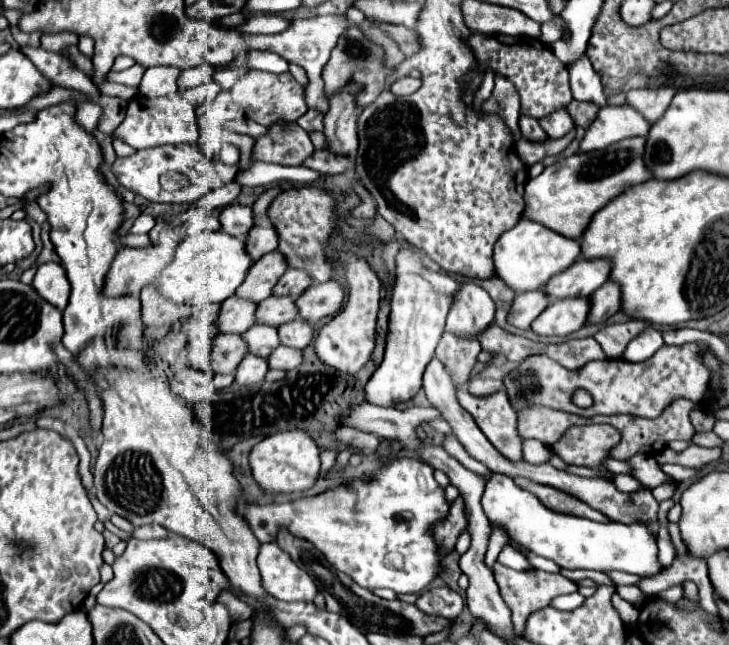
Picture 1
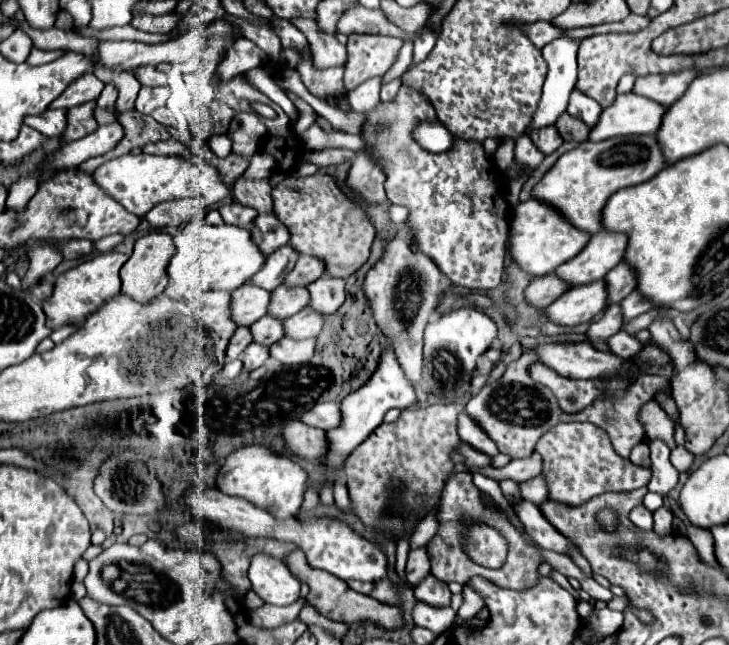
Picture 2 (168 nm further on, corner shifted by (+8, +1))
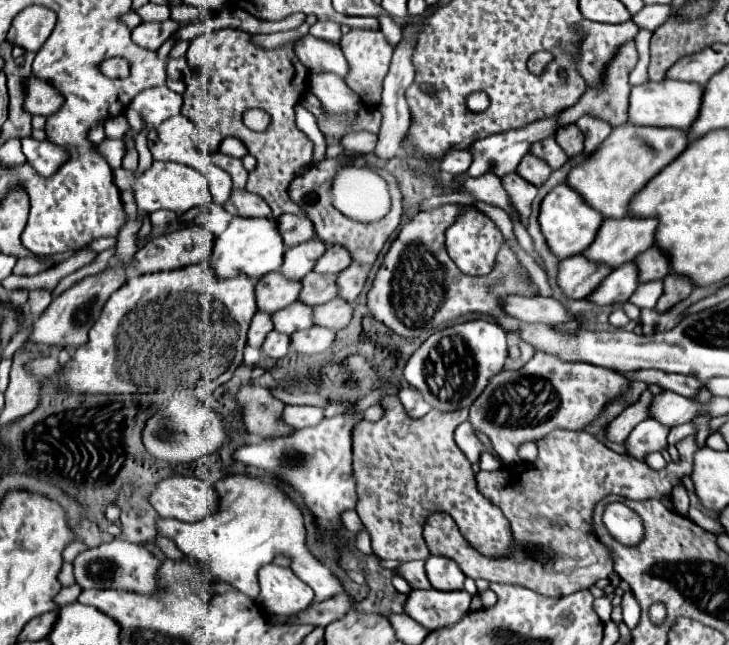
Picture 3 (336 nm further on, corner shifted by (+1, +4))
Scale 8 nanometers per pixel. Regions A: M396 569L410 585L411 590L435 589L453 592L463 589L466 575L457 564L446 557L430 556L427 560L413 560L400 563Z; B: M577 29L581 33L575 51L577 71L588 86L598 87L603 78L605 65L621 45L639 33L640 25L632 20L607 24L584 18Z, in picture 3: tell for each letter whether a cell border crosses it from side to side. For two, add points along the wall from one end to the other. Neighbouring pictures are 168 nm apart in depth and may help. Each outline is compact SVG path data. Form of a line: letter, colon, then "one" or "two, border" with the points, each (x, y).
A: two, border (426, 560), (424, 571), (431, 587)
B: one

